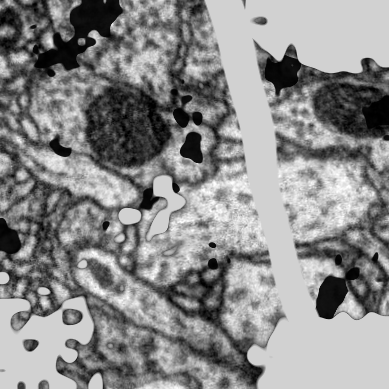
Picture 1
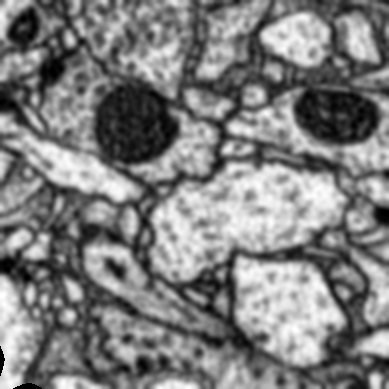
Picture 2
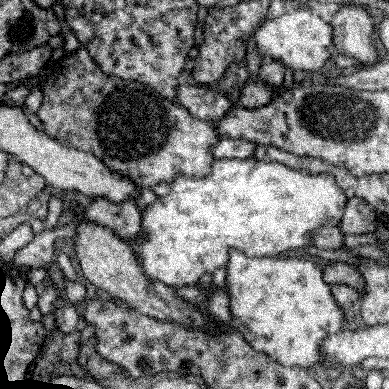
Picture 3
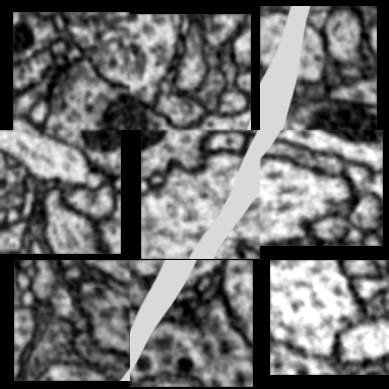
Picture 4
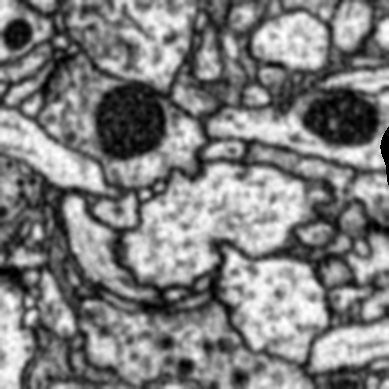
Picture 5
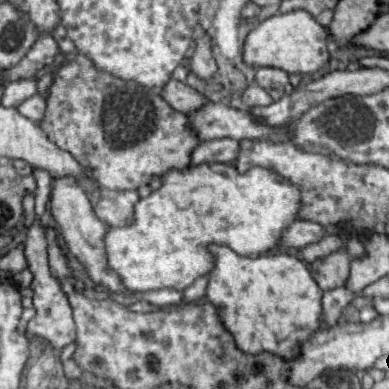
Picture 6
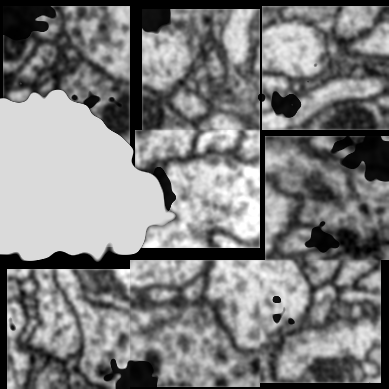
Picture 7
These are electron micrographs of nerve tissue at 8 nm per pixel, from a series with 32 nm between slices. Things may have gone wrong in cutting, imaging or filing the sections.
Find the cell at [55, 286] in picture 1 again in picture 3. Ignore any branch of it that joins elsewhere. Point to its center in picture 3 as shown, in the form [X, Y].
[76, 292]

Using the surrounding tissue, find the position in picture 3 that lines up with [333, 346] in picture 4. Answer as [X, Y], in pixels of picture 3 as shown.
[310, 354]

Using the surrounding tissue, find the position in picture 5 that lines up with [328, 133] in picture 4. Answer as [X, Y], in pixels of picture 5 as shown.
[313, 136]

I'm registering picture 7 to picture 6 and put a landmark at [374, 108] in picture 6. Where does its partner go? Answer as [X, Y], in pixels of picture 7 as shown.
[376, 113]

